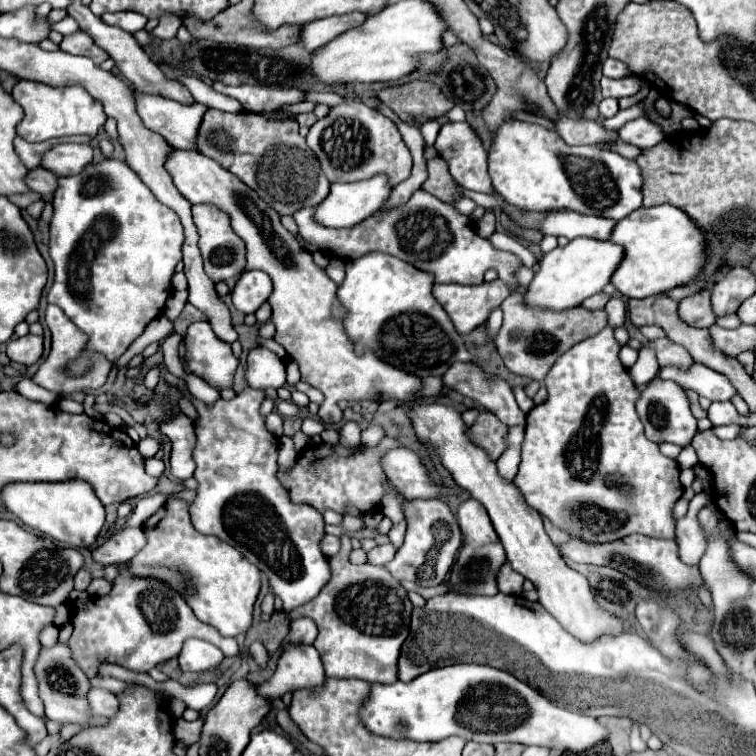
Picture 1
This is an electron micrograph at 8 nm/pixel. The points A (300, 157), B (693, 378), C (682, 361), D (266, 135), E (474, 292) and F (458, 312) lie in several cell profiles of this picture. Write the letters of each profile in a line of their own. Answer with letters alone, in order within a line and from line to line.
A D
B
C
E F

